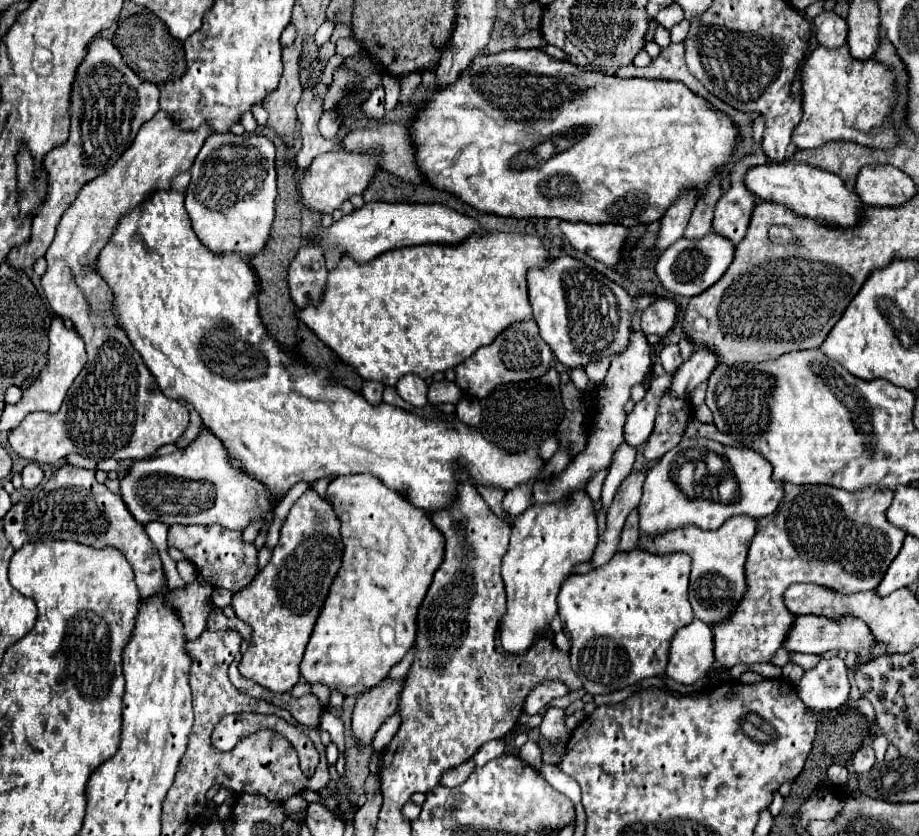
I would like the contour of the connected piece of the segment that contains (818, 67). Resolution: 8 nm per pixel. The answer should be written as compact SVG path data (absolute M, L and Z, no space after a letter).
M818 46L816 50L810 52L810 56L806 56L800 70L800 80L802 80L804 116L792 134L792 142L796 144L798 150L816 148L830 140L854 140L870 148L892 148L898 142L894 136L894 130L890 128L890 124L886 124L886 116L894 102L894 74L888 70L888 66L880 64L874 58L856 60L846 46L842 48Z

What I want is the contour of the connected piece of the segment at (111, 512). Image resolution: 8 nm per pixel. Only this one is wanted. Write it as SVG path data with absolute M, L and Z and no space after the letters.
M66 464L58 468L42 490L38 490L28 500L16 502L4 516L4 530L10 544L18 550L26 542L36 540L76 540L82 544L92 544L94 548L114 546L134 568L136 584L140 596L150 596L164 584L164 570L158 558L156 546L150 542L142 524L130 514L120 494L110 492L100 484L94 472Z

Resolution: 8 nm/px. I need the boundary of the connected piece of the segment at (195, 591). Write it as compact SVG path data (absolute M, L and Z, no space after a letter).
M198 576L192 584L186 584L186 588L180 590L172 590L172 596L168 596L168 600L172 600L172 606L184 620L186 640L200 636L200 632L206 630L208 618L216 612L216 608L210 606L212 592L214 584L204 576Z

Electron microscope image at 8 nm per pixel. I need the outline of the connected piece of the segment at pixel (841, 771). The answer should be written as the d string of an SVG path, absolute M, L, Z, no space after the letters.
M834 763L826 771L827 777L830 778L832 784L840 786L846 784L849 776L847 768L843 764Z

